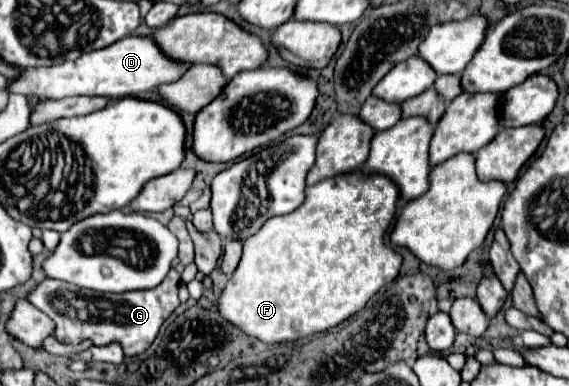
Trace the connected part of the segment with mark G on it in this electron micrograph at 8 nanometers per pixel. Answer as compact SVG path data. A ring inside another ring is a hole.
M170 272L162 284L152 290L136 290L124 294L100 294L94 290L70 286L68 282L46 278L30 290L28 302L56 322L54 336L60 342L80 344L82 340L90 340L94 346L116 342L122 346L126 356L138 356L152 346L160 326L180 306L178 286L180 272Z

